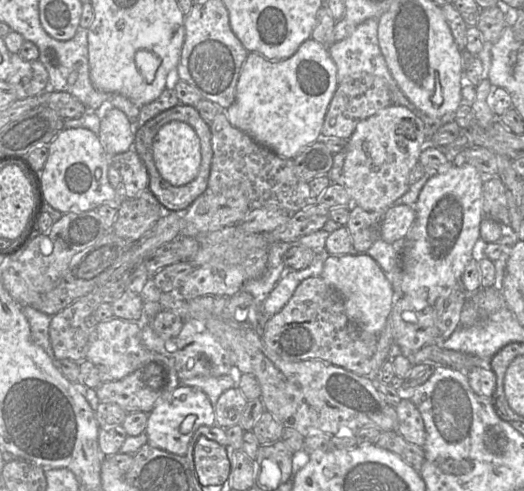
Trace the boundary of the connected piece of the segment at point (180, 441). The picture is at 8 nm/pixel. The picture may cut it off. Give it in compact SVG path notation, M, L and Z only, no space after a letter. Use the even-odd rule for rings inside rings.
M178 385L173 391L160 398L152 411L148 413L145 434L149 445L179 456L185 456L188 444L199 427L214 425L216 425L215 409L206 394L195 387ZM190 414L196 416L194 425L188 434L182 434L180 425L185 417Z

